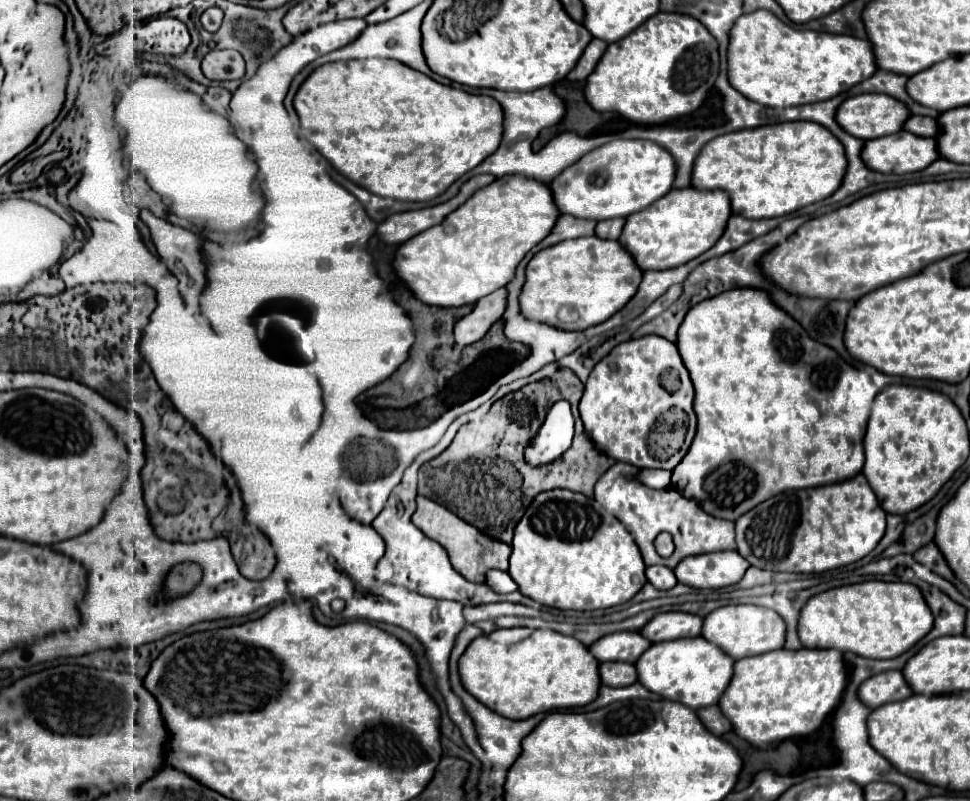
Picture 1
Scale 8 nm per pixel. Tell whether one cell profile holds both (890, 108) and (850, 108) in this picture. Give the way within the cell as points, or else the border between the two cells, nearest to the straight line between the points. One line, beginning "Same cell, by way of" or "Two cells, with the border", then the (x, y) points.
Same cell, by way of (859, 99)

